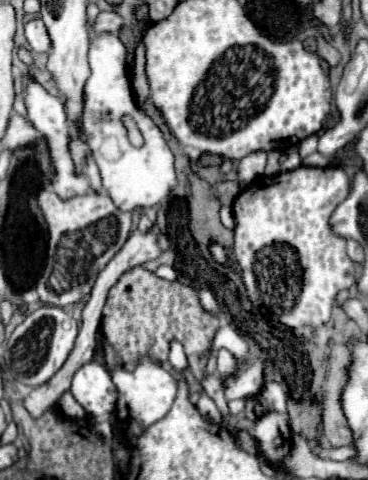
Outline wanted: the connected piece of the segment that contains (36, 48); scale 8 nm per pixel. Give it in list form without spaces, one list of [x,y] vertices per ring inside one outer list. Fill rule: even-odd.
[[[39,18],[29,20],[25,24],[25,38],[33,52],[49,52],[51,50],[51,40],[47,36],[47,28],[45,28],[43,20],[39,20]]]

